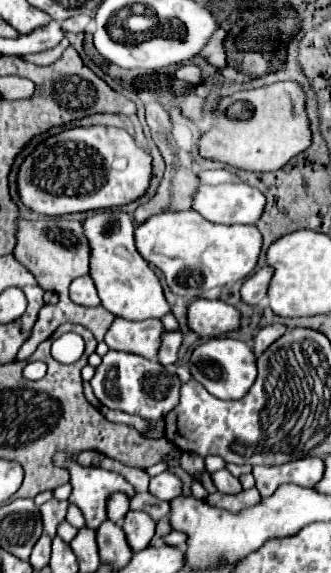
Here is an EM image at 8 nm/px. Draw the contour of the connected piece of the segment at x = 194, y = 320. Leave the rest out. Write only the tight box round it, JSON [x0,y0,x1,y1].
[187,300,241,340]

